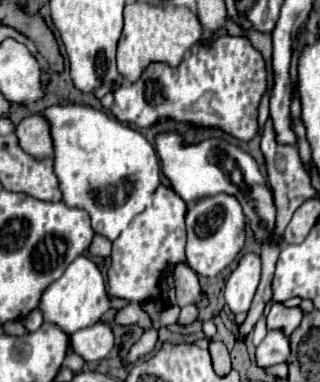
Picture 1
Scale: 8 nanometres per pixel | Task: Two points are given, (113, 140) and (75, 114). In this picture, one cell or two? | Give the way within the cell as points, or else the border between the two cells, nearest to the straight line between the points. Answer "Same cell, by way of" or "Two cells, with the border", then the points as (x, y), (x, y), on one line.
Same cell, by way of (111, 137), (87, 114)

